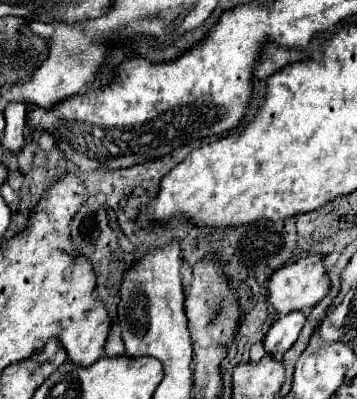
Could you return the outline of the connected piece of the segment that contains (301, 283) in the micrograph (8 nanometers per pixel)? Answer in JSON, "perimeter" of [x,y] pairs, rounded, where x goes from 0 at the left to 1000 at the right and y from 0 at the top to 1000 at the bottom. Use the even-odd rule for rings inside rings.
{"perimeter":[[[882,634],[849,649],[832,649],[821,659],[804,659],[793,674],[770,679],[754,704],[754,754],[776,774],[776,784],[798,789],[815,779],[871,779],[922,729],[927,729],[927,699],[916,689],[916,674],[905,664],[910,639]]]}

